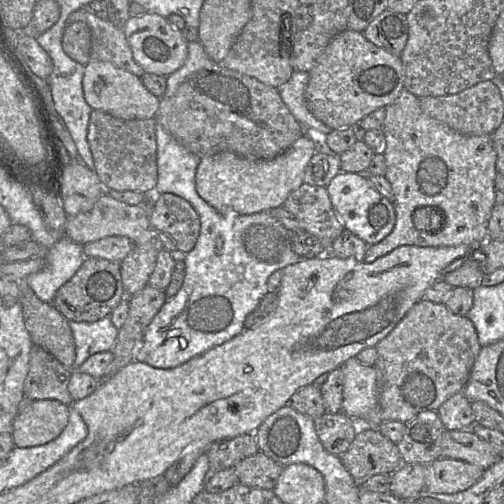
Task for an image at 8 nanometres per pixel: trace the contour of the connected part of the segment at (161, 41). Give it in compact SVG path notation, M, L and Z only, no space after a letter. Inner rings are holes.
M146 12L142 16L130 16L123 27L123 32L134 60L145 73L167 77L179 69L187 58L188 42L184 39L181 30L172 27L167 18L158 14Z

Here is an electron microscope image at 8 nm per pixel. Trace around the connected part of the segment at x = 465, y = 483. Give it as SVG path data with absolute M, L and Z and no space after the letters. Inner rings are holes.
M439 458L426 465L425 489L437 494L453 494L474 485L484 469L461 460Z

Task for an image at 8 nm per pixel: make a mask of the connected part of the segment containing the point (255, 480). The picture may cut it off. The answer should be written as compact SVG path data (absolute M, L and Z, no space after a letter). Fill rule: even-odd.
M257 452L236 464L234 470L240 484L273 490L283 467L264 453Z

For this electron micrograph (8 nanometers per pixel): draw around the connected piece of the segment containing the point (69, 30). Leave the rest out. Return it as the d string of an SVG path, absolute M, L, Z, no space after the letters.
M76 21L67 24L63 30L61 44L72 60L83 66L90 61L91 31L86 23Z

